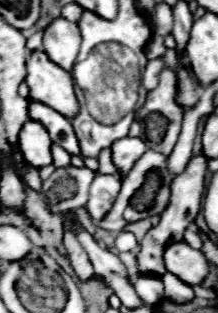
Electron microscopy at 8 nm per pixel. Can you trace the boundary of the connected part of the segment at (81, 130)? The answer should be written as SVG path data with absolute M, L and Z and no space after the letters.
M81 105L79 113L71 119L75 135L81 145L81 157L99 157L101 149L109 149L117 139L127 137L131 119L121 119L113 127L101 127L101 123L93 123L93 117Z

